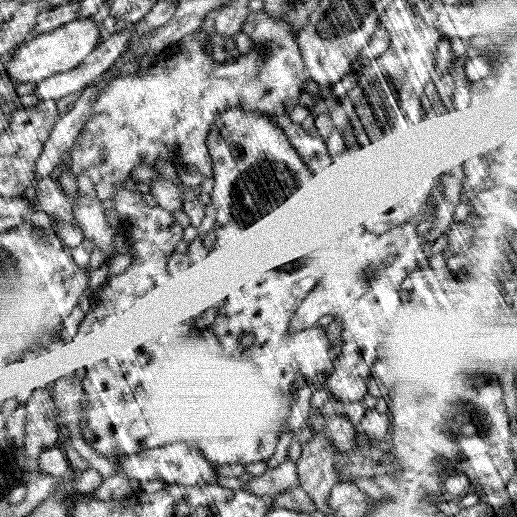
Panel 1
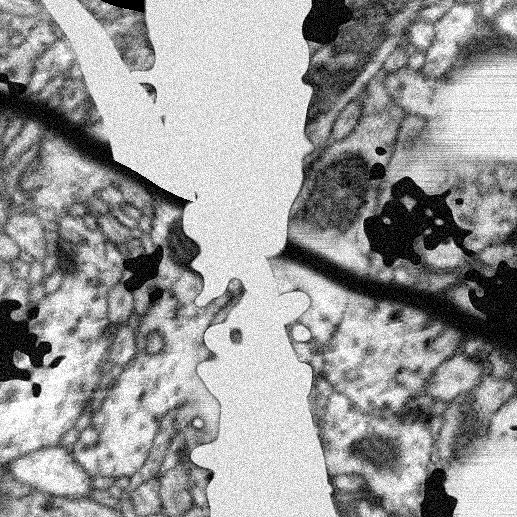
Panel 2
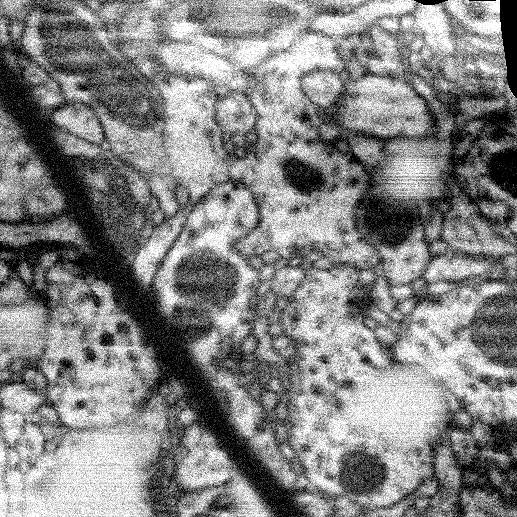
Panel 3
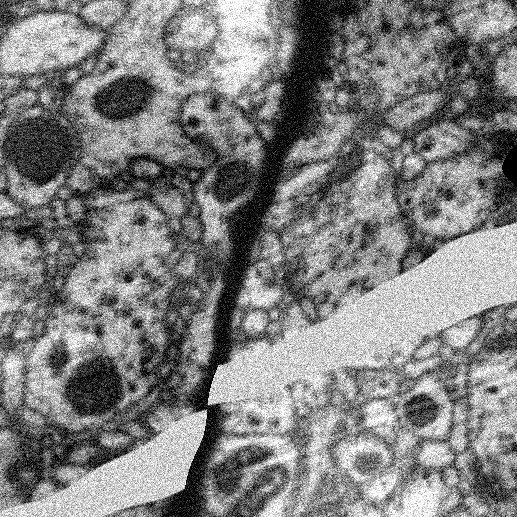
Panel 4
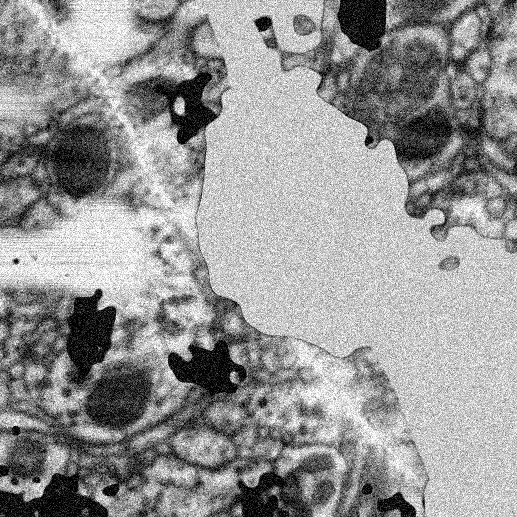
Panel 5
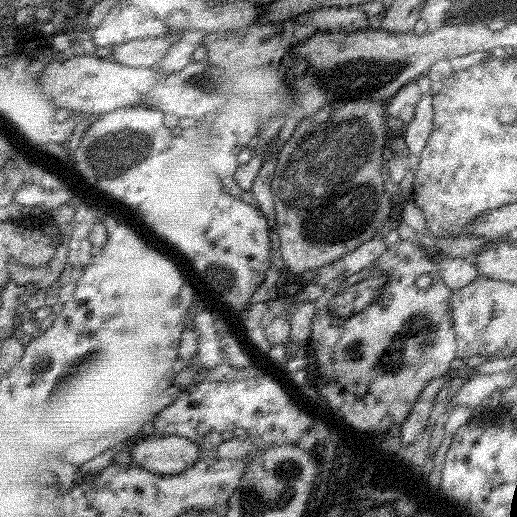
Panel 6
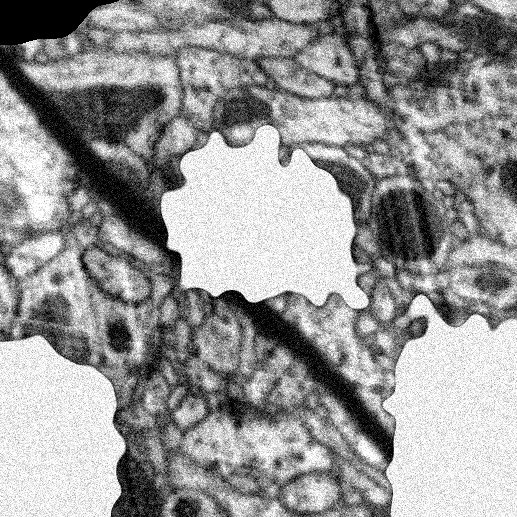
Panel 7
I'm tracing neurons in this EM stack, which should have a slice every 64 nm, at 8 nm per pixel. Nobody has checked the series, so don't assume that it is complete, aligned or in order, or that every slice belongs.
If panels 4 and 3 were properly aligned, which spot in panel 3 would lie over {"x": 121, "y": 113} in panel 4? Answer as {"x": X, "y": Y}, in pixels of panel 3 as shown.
{"x": 305, "y": 194}

